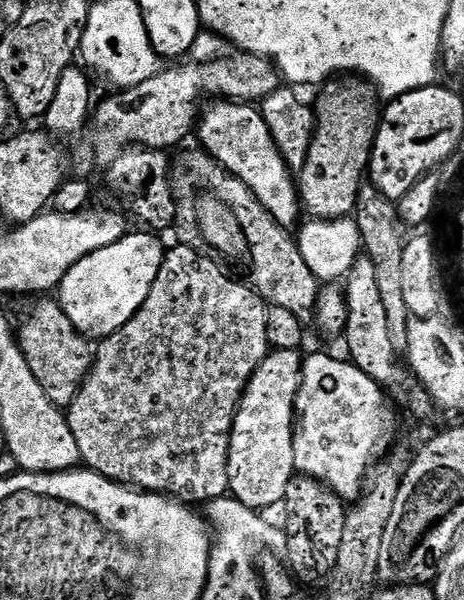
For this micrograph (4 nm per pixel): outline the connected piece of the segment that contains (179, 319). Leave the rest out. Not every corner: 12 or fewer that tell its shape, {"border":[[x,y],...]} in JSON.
{"border":[[193,247],[95,348],[83,466],[223,499],[268,307]]}

